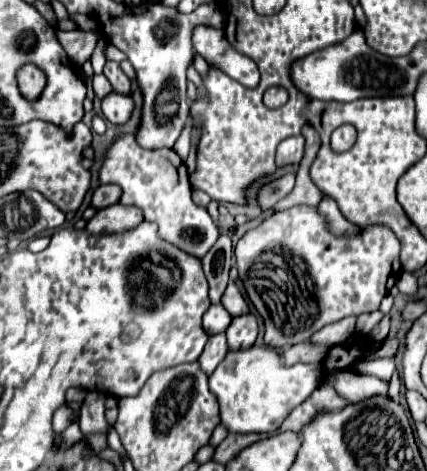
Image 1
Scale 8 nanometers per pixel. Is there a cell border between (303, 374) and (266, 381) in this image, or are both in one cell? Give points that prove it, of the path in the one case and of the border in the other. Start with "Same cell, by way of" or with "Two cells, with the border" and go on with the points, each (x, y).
Same cell, by way of (284, 376)

